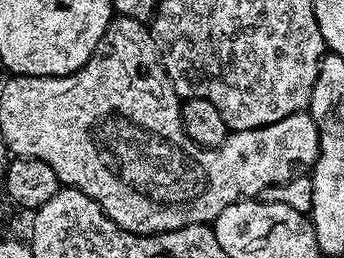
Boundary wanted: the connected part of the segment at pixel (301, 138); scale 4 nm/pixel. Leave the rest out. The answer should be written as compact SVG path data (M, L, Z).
M113 16L112 22L106 27L92 58L77 73L71 73L65 77L45 77L44 85L40 85L40 89L44 89L44 93L48 93L48 89L52 89L52 137L56 137L56 145L60 145L60 141L64 141L64 145L80 145L80 149L52 149L50 167L54 167L54 175L58 175L61 186L77 189L90 195L90 199L98 202L102 211L111 221L118 223L118 227L131 233L141 235L169 233L191 225L208 225L215 222L216 217L222 215L222 211L226 211L226 207L230 207L230 203L259 198L270 186L285 185L293 177L307 174L315 165L320 154L318 127L314 123L311 113L307 111L286 115L286 119L278 119L278 123L270 123L266 127L229 132L227 139L213 149L204 149L200 145L194 144L182 127L182 115L180 114L182 98L176 94L176 89L172 86L172 81L168 78L168 73L160 62L160 48L156 46L156 41L152 38L151 28L145 22L135 21L129 17Z

